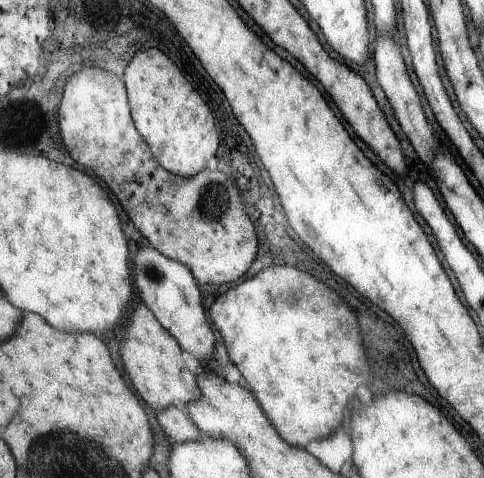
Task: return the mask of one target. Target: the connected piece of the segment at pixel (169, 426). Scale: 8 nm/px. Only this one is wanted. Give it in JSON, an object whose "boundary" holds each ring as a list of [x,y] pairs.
{"boundary":[[[176,406],[166,407],[156,411],[158,425],[165,432],[165,438],[173,445],[184,441],[195,441],[202,438],[201,430],[192,422],[189,414]]]}

